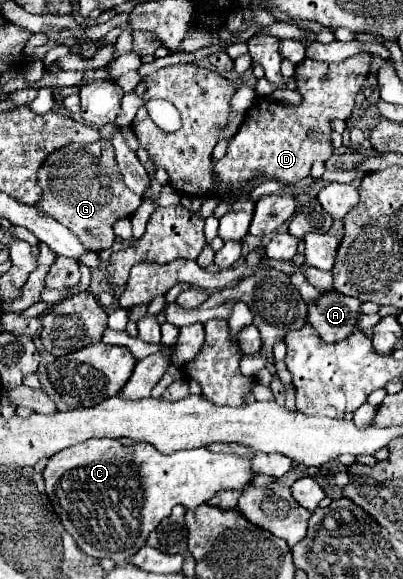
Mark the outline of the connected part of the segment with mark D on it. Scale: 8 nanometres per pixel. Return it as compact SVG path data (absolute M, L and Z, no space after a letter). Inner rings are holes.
M358 53L354 57L348 57L342 63L324 63L324 61L312 61L304 59L300 65L296 65L296 79L298 79L298 93L304 97L304 103L300 107L274 103L266 97L256 97L254 105L248 109L246 119L238 133L230 139L228 151L220 161L214 161L216 175L222 185L230 187L236 183L248 183L258 175L274 177L280 183L296 183L310 175L310 167L314 161L326 161L332 155L330 145L330 119L348 119L352 115L352 109L356 105L356 95L360 93L364 79L370 71L370 55ZM308 131L318 131L318 135L308 137Z

